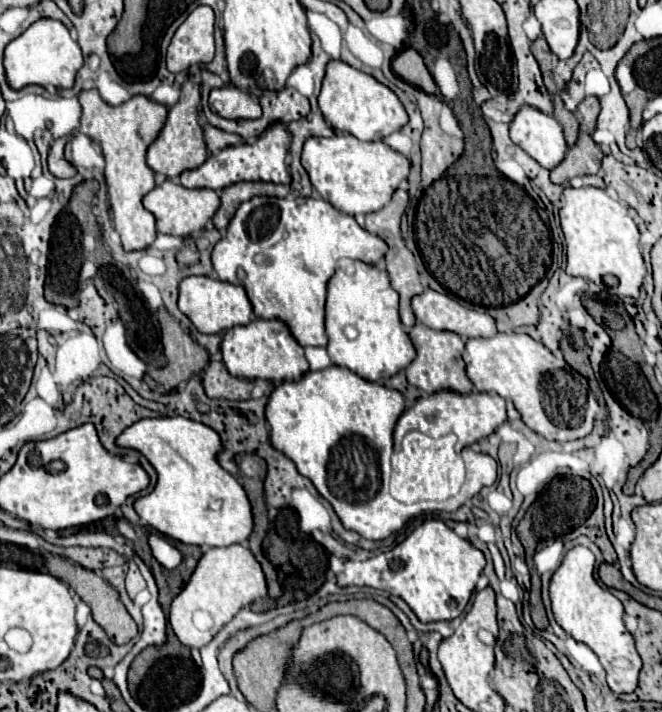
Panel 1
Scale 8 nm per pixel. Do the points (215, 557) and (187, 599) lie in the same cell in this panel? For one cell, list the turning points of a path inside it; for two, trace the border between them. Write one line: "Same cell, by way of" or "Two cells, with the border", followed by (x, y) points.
Same cell, by way of (203, 582)

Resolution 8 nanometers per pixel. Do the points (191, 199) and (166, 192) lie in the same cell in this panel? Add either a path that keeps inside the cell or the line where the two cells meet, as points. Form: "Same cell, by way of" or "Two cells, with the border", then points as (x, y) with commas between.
Same cell, by way of (178, 191)

